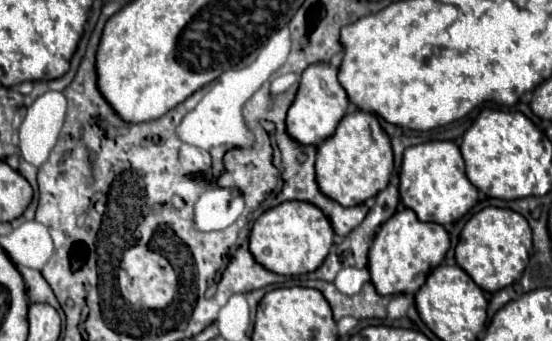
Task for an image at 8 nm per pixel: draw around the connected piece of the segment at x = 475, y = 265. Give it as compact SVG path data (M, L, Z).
M486 207L472 215L460 233L460 241L456 245L456 261L458 265L470 273L472 281L488 293L496 293L522 277L522 271L528 265L532 251L532 231L528 221L510 209Z

